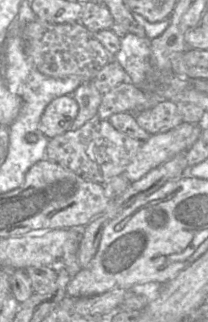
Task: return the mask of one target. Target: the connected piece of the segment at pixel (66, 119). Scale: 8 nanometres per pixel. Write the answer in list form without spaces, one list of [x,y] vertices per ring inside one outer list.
[[[63,95],[53,99],[41,116],[40,131],[49,139],[69,131],[78,110],[78,103],[73,95]]]

